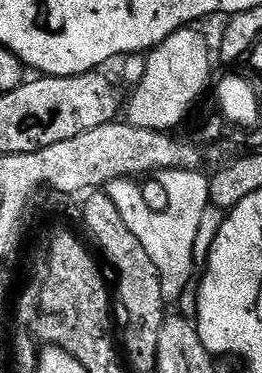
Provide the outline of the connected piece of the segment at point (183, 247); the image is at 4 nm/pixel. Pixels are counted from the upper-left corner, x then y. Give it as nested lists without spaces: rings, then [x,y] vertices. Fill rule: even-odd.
[[[168,169],[165,182],[169,193],[169,209],[164,214],[147,213],[143,208],[140,186],[131,179],[110,181],[105,191],[117,203],[125,227],[141,239],[141,247],[149,251],[157,275],[161,275],[161,295],[164,302],[171,303],[179,297],[178,312],[182,316],[194,318],[197,311],[197,299],[201,291],[202,276],[195,273],[195,240],[199,237],[199,228],[203,225],[203,216],[211,205],[211,183],[208,174],[193,169]],[[195,273],[195,277],[193,276]]]

